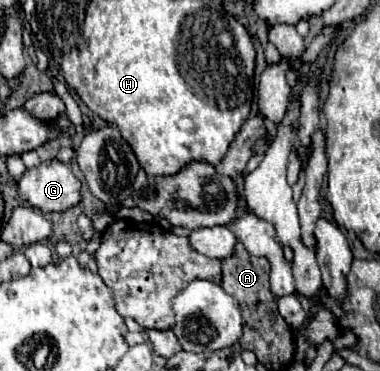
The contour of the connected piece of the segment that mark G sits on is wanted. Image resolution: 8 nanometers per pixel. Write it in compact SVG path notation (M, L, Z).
M60 160L40 162L16 182L18 194L42 212L66 212L80 202L80 182Z

